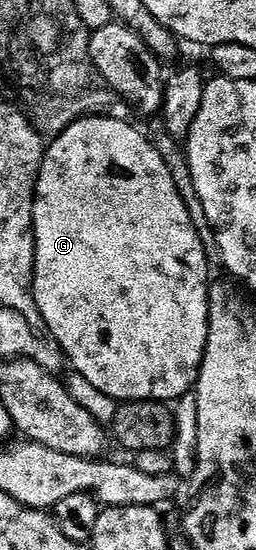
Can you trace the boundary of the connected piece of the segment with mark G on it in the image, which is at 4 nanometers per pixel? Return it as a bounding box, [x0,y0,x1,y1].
[32,113,211,401]

